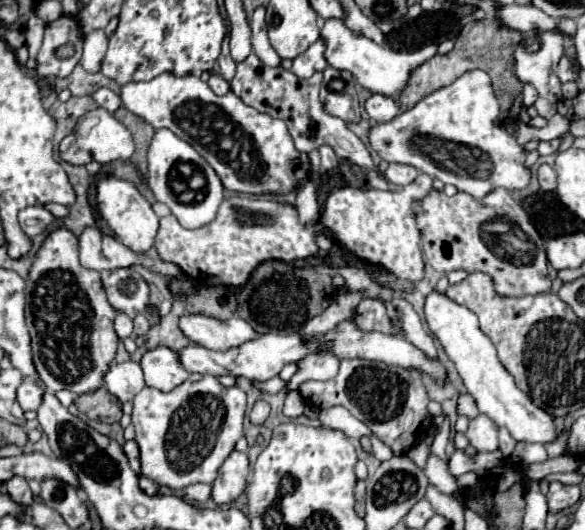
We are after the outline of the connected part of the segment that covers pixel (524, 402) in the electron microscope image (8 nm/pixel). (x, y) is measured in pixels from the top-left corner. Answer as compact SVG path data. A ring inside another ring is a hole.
M433 291L425 301L425 317L433 335L441 341L447 357L455 363L459 377L467 391L473 395L481 413L489 415L499 427L507 427L515 441L523 443L553 443L557 439L555 419L539 409L529 395L525 395L513 381L513 377L501 365L491 339L481 331L477 315L469 309L453 303L445 295Z

